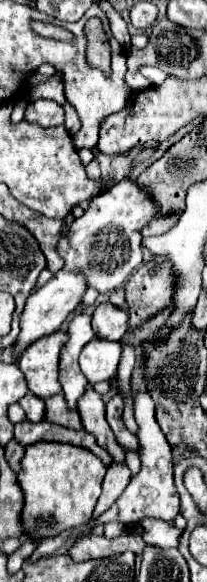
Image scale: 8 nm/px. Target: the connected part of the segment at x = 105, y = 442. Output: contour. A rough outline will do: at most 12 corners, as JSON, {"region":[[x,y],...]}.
{"region":[[91,389],[77,403],[85,431],[111,455],[111,465],[123,463],[117,445],[105,421],[105,403]]}

